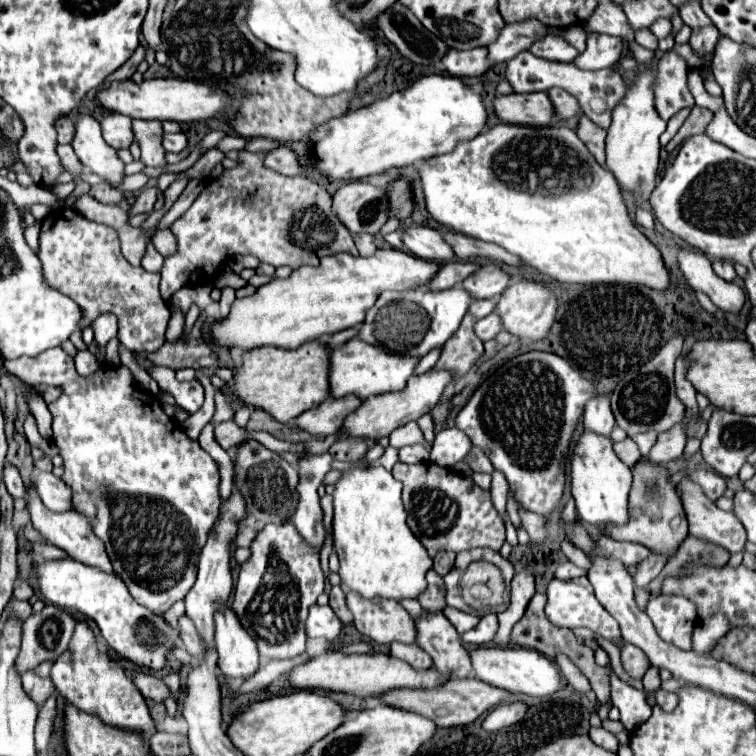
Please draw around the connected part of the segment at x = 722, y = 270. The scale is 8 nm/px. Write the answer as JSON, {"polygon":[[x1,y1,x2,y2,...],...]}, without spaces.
{"polygon":[[714,260,714,262,712,262,712,268,714,268,714,272,716,272,720,278,724,278,724,280,728,280,728,282,732,282,732,280,736,278,734,266,732,266,730,262,724,262,724,260]]}

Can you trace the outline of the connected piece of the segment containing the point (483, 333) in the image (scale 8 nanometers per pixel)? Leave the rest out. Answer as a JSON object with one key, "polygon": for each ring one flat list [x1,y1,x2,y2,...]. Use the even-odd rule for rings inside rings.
{"polygon":[[492,312,490,316,478,320,476,326,474,326,474,332,476,332,476,336,478,336,482,342,494,340,500,330,502,330,502,320,500,320,500,316,498,316,496,312]]}

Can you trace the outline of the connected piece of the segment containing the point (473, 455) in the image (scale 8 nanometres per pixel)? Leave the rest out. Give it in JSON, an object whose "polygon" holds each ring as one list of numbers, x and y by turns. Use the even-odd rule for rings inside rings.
{"polygon":[[473,446,471,451,464,458,473,472,492,474,494,467,487,455,479,447]]}

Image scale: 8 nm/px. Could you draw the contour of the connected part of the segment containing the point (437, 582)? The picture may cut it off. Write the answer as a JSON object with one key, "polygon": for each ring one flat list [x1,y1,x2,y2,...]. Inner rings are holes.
{"polygon":[[428,570,426,578,428,578,428,588,418,596,418,602,422,604,422,608,428,608,430,612,432,610,440,612,446,606,444,604,444,582,442,582,442,576,438,576,436,570]]}

